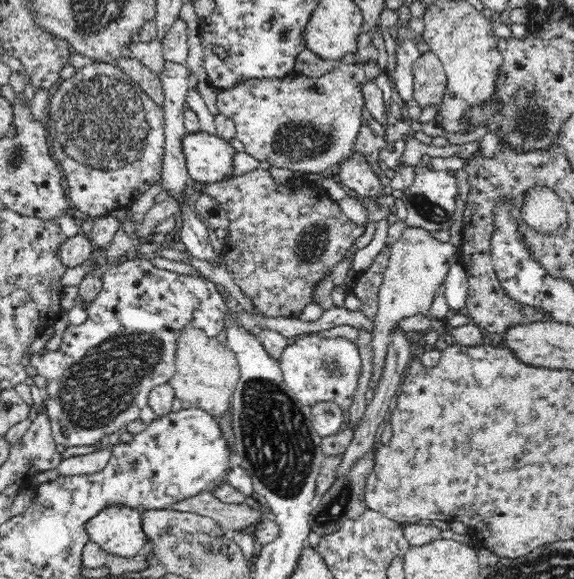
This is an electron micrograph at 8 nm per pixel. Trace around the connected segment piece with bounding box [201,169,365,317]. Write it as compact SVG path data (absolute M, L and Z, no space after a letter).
M262 169L251 170L246 174L229 177L228 179L222 179L215 183L210 183L201 188L206 194L215 198L222 208L225 210L228 222L229 222L229 232L227 235L227 243L230 246L230 250L226 250L225 253L225 262L228 272L231 277L234 279L234 282L241 292L248 297L253 304L253 309L256 311L256 314L262 314L265 317L292 317L298 314L301 310L304 310L304 307L312 301L312 294L314 294L314 288L316 284L329 273L330 270L333 270L340 261L342 261L346 252L358 236L364 234L365 226L358 226L356 223L350 221L350 219L342 212L342 209L339 207L339 204L334 202L326 193L322 186L316 185L315 187L308 187L304 179L300 177L298 180L286 181L282 184L276 184L268 171Z

